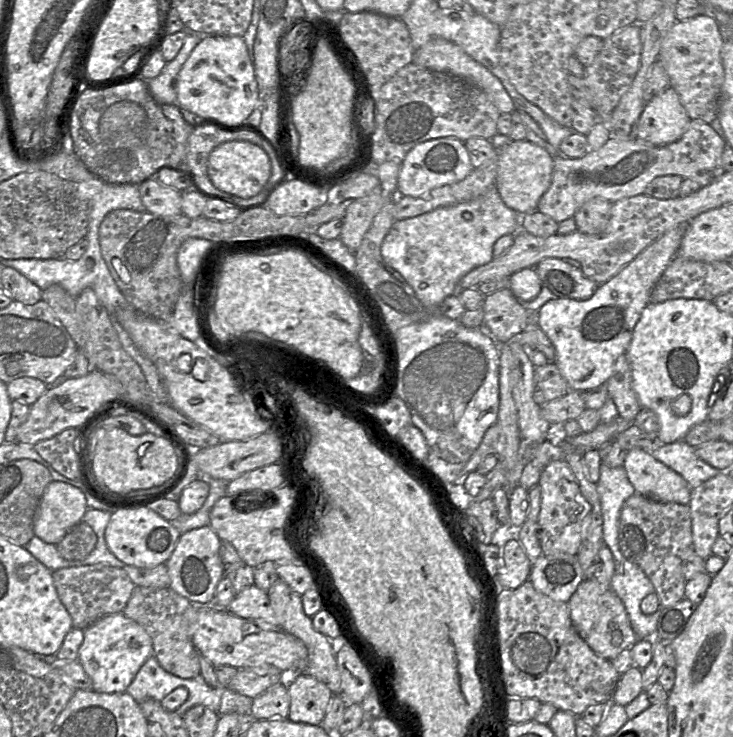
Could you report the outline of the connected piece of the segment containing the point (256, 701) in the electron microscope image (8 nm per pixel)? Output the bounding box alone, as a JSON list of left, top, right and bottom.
[250,677,289,720]

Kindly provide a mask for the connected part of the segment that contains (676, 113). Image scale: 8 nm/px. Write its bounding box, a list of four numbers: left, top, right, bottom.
[637,86,691,146]

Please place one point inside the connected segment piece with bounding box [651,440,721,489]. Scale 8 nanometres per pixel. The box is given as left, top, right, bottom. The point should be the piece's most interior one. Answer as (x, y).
(679, 456)

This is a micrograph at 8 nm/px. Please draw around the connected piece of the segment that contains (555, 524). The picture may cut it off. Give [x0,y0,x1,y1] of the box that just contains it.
[537,460,590,556]

